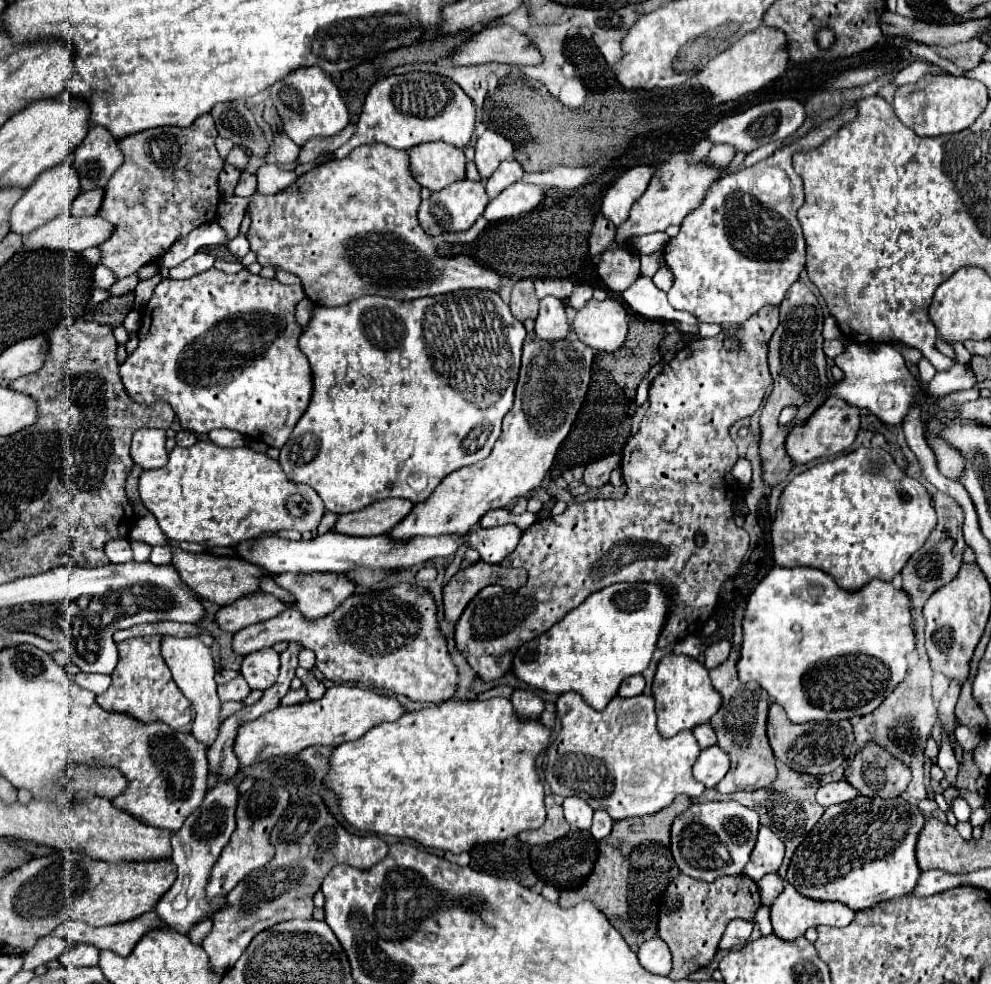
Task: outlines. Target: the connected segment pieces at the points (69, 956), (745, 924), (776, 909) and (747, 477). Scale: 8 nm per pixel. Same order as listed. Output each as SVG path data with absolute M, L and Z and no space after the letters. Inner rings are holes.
M75 945L73 949L67 949L59 961L65 967L91 967L99 961L99 949L93 945Z
M733 919L727 929L725 929L725 935L719 943L719 949L731 949L735 945L743 945L749 941L751 937L751 931L753 931L753 923L747 921L747 919Z
M789 883L785 891L773 901L771 905L771 923L773 923L773 933L783 939L783 941L795 941L797 937L803 937L809 927L819 927L819 925L829 925L829 927L845 927L853 921L855 913L845 907L843 903L831 903L831 901L813 901L803 895L799 895Z
M741 457L741 459L735 463L733 475L735 475L735 479L737 479L741 485L749 485L749 483L751 483L753 469L751 469L751 463L749 463L747 457Z

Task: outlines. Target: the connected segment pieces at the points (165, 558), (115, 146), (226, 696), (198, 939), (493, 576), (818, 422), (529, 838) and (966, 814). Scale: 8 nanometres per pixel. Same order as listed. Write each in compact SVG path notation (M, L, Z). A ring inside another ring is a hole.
M169 546L153 547L149 560L156 565L170 563L171 552Z
M91 127L81 145L77 145L73 163L81 179L81 189L89 191L105 187L115 169L123 163L123 153L117 139L113 139L105 127Z
M237 675L233 681L225 683L225 685L219 685L219 699L225 703L225 701L241 701L249 695L249 685Z
M205 919L203 923L197 923L197 925L191 929L191 933L189 933L187 937L189 937L191 943L201 945L203 939L209 935L209 931L211 931L211 919Z
M485 561L471 563L469 567L457 571L453 579L443 589L445 601L445 617L449 621L457 621L467 607L467 603L485 587L485 585L501 585L501 587L523 587L527 583L527 571L523 569L507 569L501 565L489 565Z
M829 397L803 425L793 427L793 431L787 435L785 447L795 463L805 465L813 459L831 457L849 449L857 437L857 431L859 431L859 407L853 407L837 397Z
M545 797L545 807L547 807L547 821L541 825L541 829L521 831L519 841L525 841L529 845L543 845L561 839L569 833L571 827L563 817L563 807L557 805L553 797Z
M957 797L951 809L953 809L957 821L969 821L969 817L971 817L971 807L967 805L967 801L965 801L963 797Z

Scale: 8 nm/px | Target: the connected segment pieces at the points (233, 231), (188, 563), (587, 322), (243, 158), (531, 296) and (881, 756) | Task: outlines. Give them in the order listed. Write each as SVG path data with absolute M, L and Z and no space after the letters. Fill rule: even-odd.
M237 195L221 197L217 205L217 221L223 223L223 229L227 231L229 239L233 239L239 233L239 225L241 225L247 205L249 205L249 197L237 197Z
M171 549L171 551L173 551L171 563L177 567L181 579L203 599L213 601L217 605L229 605L229 603L235 603L237 599L257 593L261 589L259 585L265 577L275 579L273 573L265 571L263 567L251 565L239 557L217 557L217 555L209 555L209 553L189 553L183 549Z
M591 299L577 311L573 329L577 337L597 351L617 351L628 334L629 315L619 299Z
M233 147L229 151L229 155L227 155L227 163L235 165L239 169L245 169L245 165L247 165L247 153L241 147Z
M519 279L513 285L513 293L511 293L509 307L511 307L511 313L519 321L535 319L537 317L537 313L539 313L539 299L535 295L533 281L531 279Z
M867 743L845 769L845 779L865 797L899 797L909 781L911 771L877 743Z

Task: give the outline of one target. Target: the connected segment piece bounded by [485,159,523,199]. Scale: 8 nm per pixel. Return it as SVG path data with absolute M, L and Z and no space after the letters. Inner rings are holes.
M507 159L507 161L503 161L503 163L497 167L497 171L485 181L489 199L497 197L505 187L513 185L513 183L519 181L521 177L523 177L523 167L521 167L515 159Z

